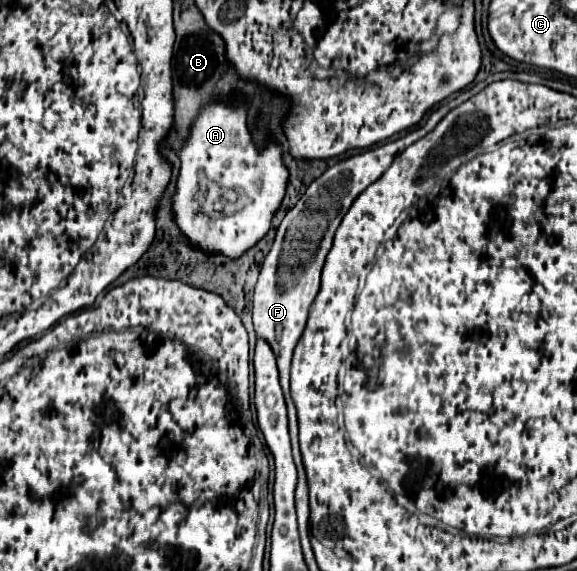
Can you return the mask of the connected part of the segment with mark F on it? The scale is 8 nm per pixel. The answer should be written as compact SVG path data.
M510 71L498 72L485 81L472 84L448 100L446 104L442 104L428 120L426 124L416 130L406 134L404 138L398 138L394 142L376 146L372 150L366 150L362 154L350 156L346 160L340 160L338 164L334 164L332 168L328 168L320 178L316 178L308 190L302 194L302 198L296 202L296 206L292 210L288 210L288 214L284 216L276 238L274 238L274 246L268 252L262 270L260 270L260 278L256 282L256 290L254 290L254 308L252 308L252 316L254 316L254 330L256 330L256 338L266 340L270 344L270 348L276 354L278 360L278 370L280 370L280 384L284 390L284 398L286 398L286 406L288 406L288 428L290 428L290 438L292 438L292 454L294 454L294 464L298 468L298 486L296 486L296 514L298 514L298 530L300 530L300 540L308 540L308 486L306 486L306 474L304 474L304 466L302 466L302 458L300 458L300 450L298 450L298 422L296 422L296 408L294 402L290 398L288 392L288 382L290 382L290 362L292 362L292 354L294 348L304 332L306 320L308 320L308 312L310 312L310 304L314 302L318 290L320 290L320 274L322 274L322 266L326 260L326 254L332 248L332 238L336 228L340 226L344 214L348 212L348 208L352 206L352 202L356 200L356 196L360 192L364 192L372 182L376 182L394 162L394 158L408 148L410 144L414 144L416 140L424 138L424 134L428 134L436 122L440 122L446 112L450 112L452 108L456 108L458 104L466 102L468 98L472 98L476 92L481 92L492 82L510 78Z

